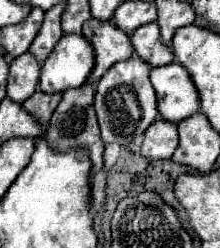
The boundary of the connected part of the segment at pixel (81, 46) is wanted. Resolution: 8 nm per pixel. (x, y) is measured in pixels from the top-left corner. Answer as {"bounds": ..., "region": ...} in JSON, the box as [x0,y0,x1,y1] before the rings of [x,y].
{"bounds":[38,35,94,93],"region":[[[64,35],[42,65],[38,89],[62,93],[80,87],[94,67],[94,51],[82,35]]]}

